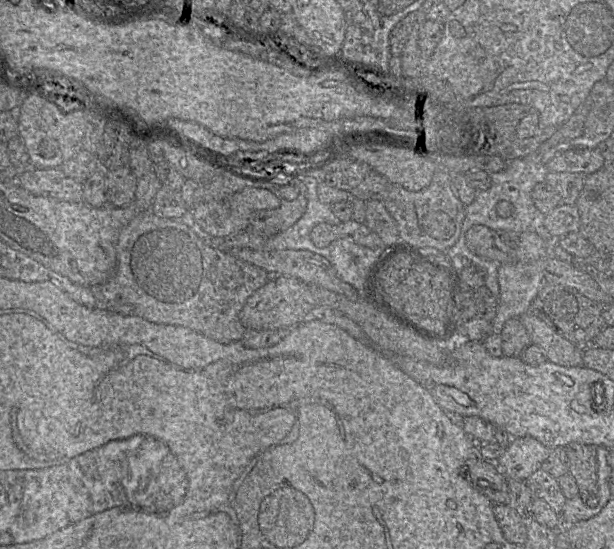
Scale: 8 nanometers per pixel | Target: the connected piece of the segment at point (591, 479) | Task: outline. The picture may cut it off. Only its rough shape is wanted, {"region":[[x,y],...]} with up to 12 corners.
{"region":[[565,446],[569,473],[588,507],[598,504],[596,446]]}

